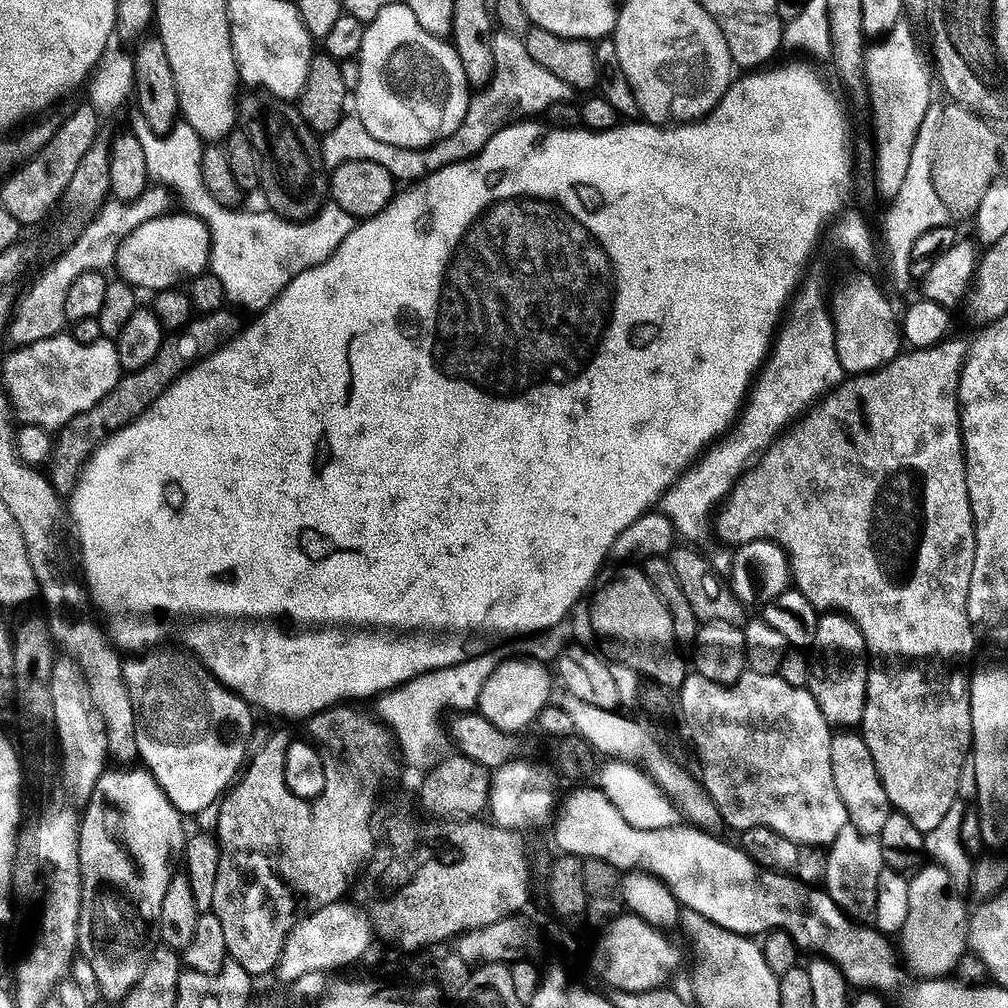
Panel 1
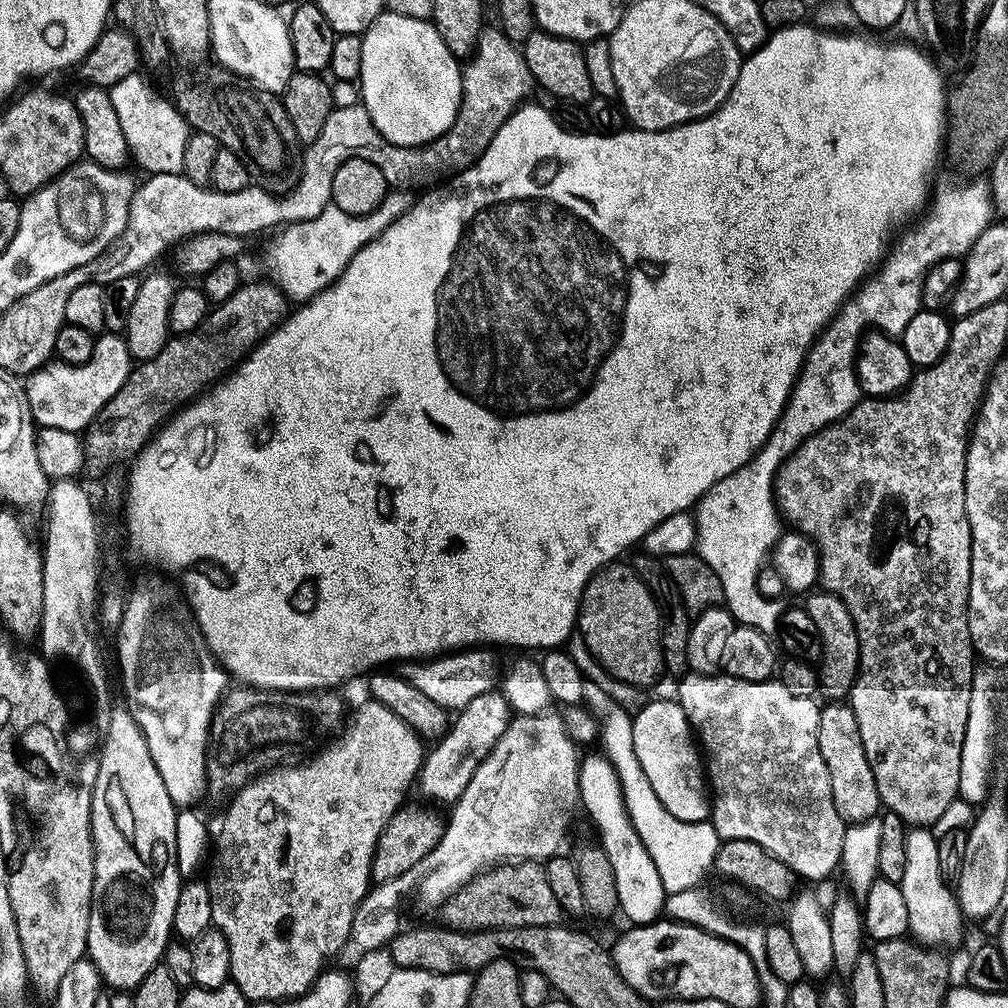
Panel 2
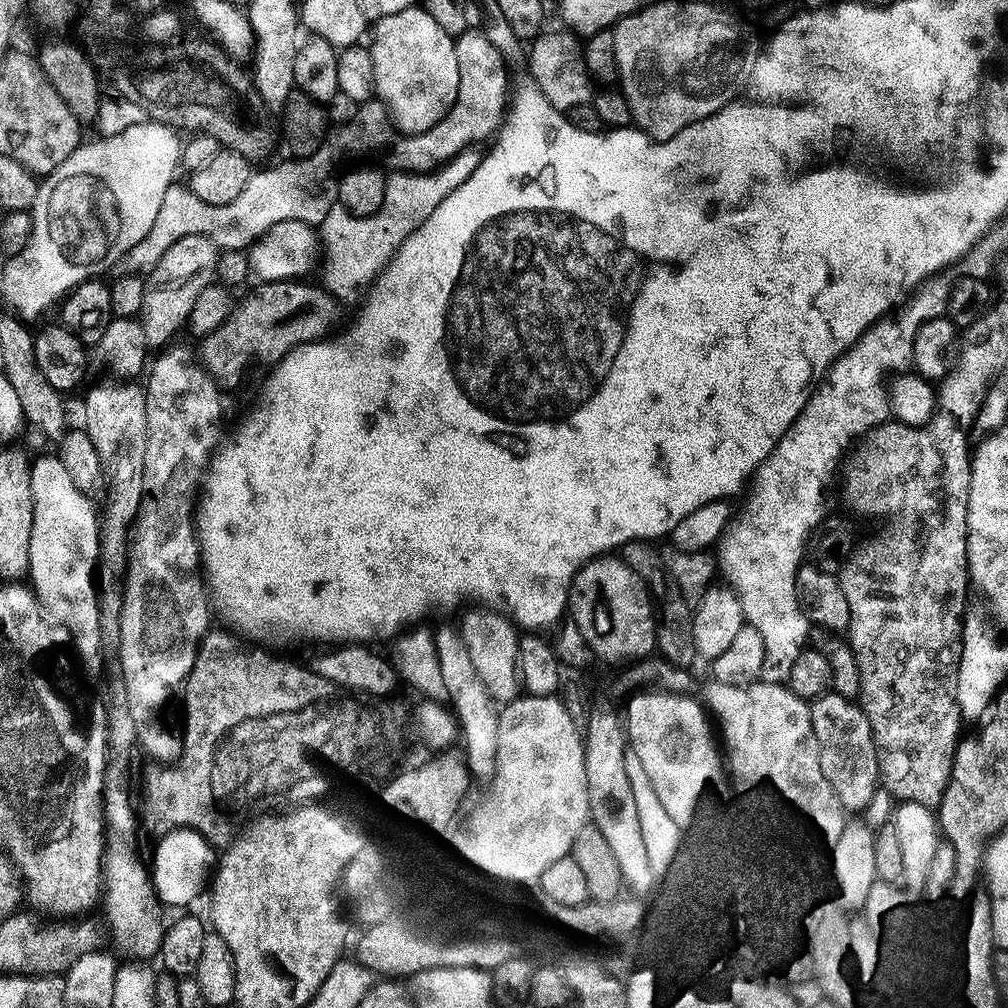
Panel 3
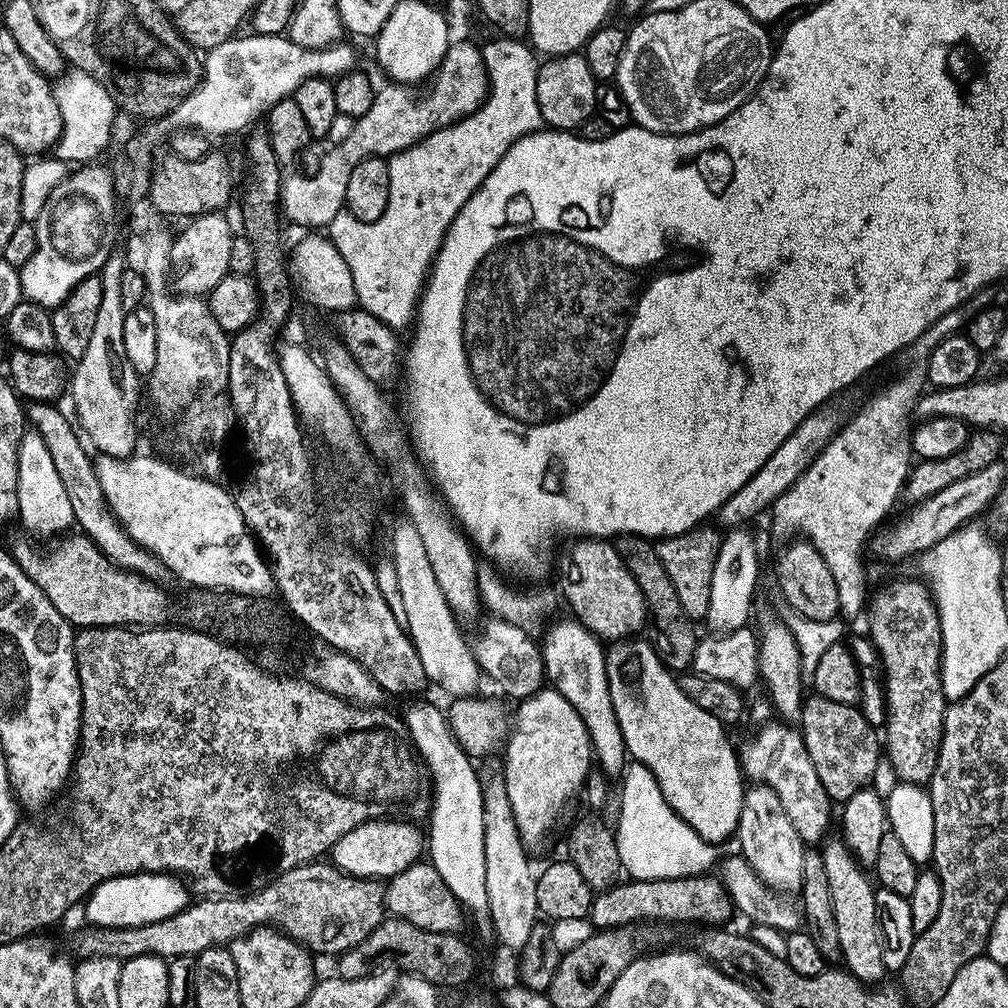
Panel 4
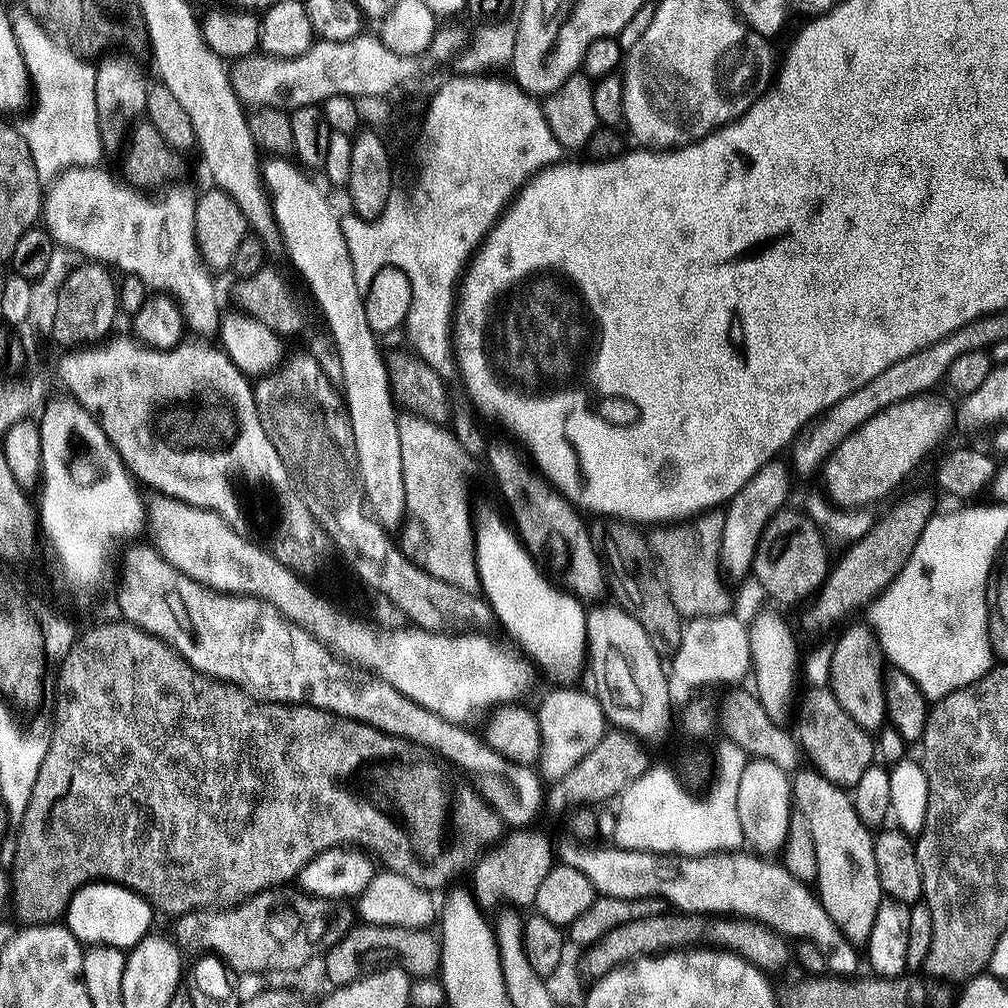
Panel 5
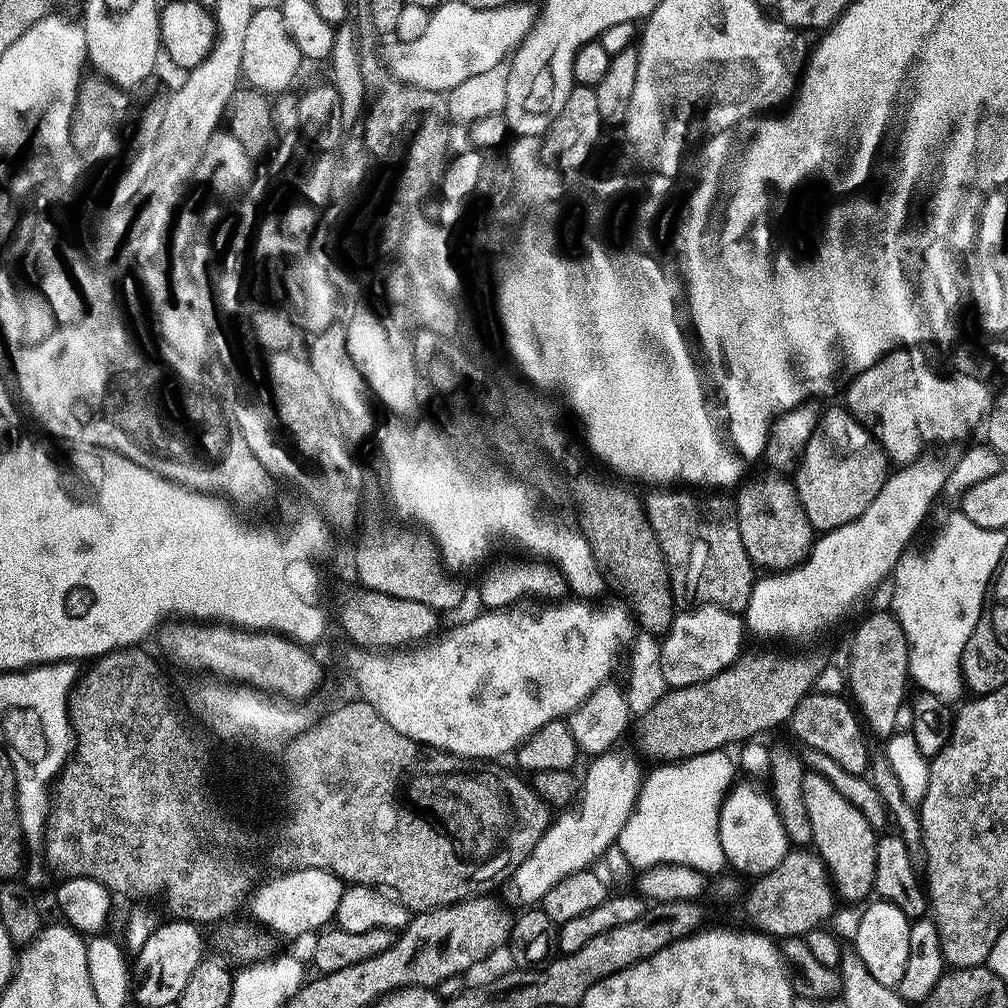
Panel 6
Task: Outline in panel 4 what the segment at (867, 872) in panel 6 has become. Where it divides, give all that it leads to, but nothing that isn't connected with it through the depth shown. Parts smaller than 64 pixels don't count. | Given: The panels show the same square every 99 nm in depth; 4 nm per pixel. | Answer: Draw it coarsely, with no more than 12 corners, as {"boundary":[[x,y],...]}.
{"boundary":[[846,843],[822,855],[842,962],[876,986],[888,976],[877,889]]}

